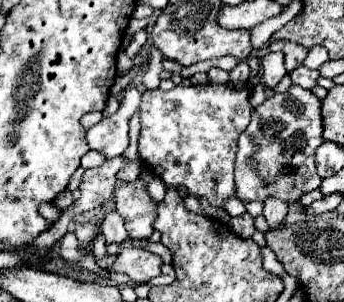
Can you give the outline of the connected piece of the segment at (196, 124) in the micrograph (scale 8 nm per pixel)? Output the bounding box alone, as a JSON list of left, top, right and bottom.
[139,83,251,207]

